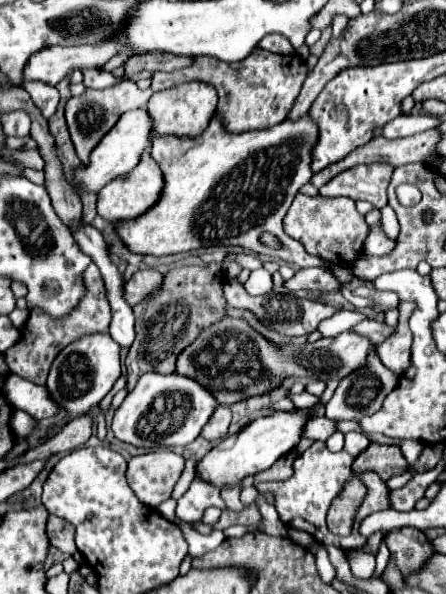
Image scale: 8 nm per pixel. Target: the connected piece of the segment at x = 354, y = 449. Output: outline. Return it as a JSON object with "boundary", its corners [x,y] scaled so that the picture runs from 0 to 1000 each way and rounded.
{"boundary":[[[785,726],[785,729],[776,729],[771,732],[771,759],[780,759],[785,766],[803,766],[803,763],[812,763],[812,756],[821,756],[821,749],[830,749],[830,742],[825,742],[825,736],[816,736],[812,729],[794,729],[794,726]]]}

